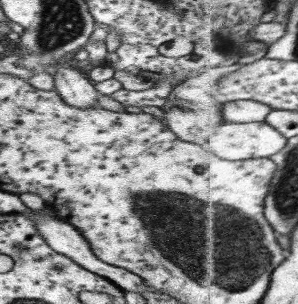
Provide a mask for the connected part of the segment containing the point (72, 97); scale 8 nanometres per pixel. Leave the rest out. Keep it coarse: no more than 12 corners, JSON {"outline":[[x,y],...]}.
{"outline":[[73,64],[55,65],[53,88],[65,104],[97,105],[93,82]]}

